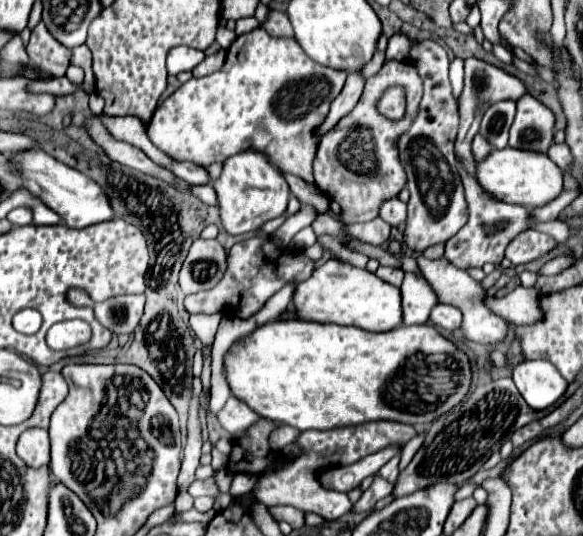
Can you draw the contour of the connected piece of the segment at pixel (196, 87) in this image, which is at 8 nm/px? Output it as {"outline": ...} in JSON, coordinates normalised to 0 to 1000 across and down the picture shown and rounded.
{"outline":[[[441,50],[431,62],[410,65],[396,80],[396,88],[389,91],[386,121],[376,132],[341,147],[331,144],[314,155],[293,181],[286,181],[266,207],[252,237],[252,252],[259,267],[280,285],[304,293],[304,300],[331,300],[334,308],[386,300],[393,289],[434,274],[455,285],[461,300],[489,323],[503,323],[537,341],[533,304],[544,285],[544,259],[537,256],[537,241],[561,218],[564,196],[585,174],[592,147],[592,132],[564,129],[557,121],[530,114],[506,73],[472,73],[455,54]]]}

